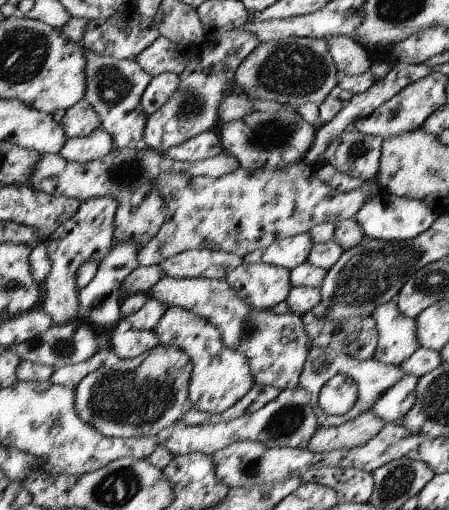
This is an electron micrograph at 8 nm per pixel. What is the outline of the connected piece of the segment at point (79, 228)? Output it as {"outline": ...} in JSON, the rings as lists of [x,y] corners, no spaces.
{"outline":[[[95,197],[85,199],[80,202],[77,212],[67,219],[63,224],[60,224],[50,235],[47,236],[44,245],[47,251],[47,258],[50,262],[50,271],[46,279],[40,285],[40,309],[50,316],[51,322],[54,325],[62,325],[63,323],[77,322],[77,290],[75,284],[75,273],[79,267],[89,259],[103,259],[108,253],[108,250],[113,246],[113,221],[117,203],[109,197]]]}

